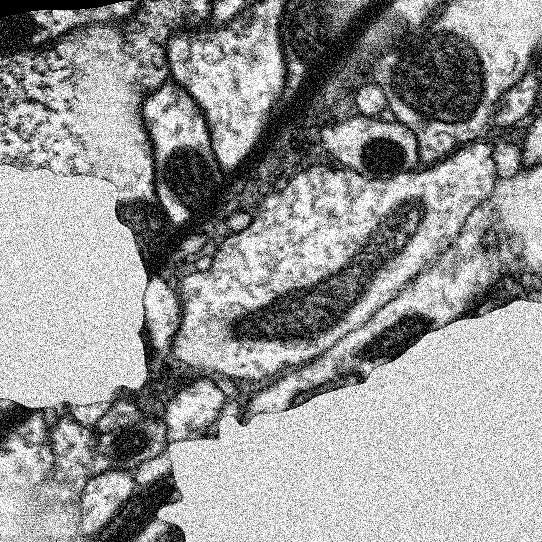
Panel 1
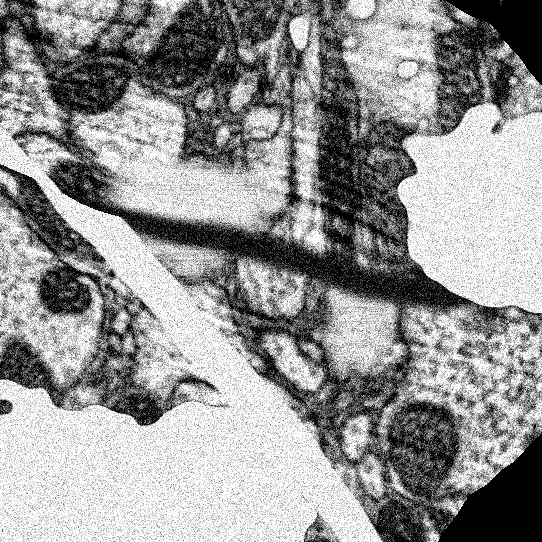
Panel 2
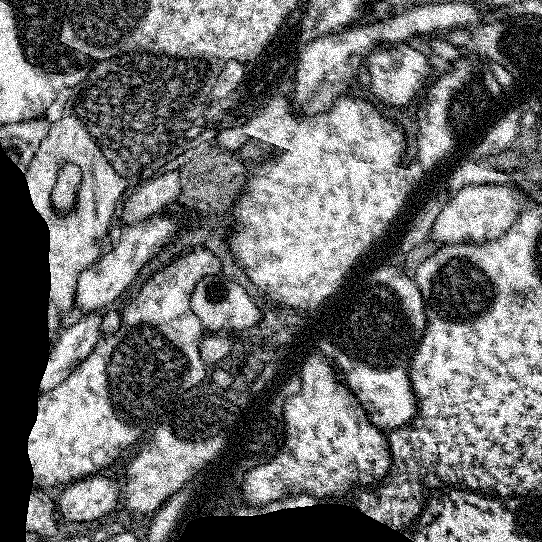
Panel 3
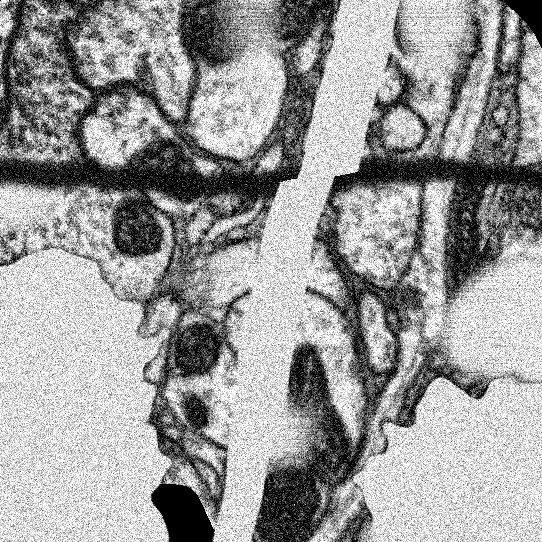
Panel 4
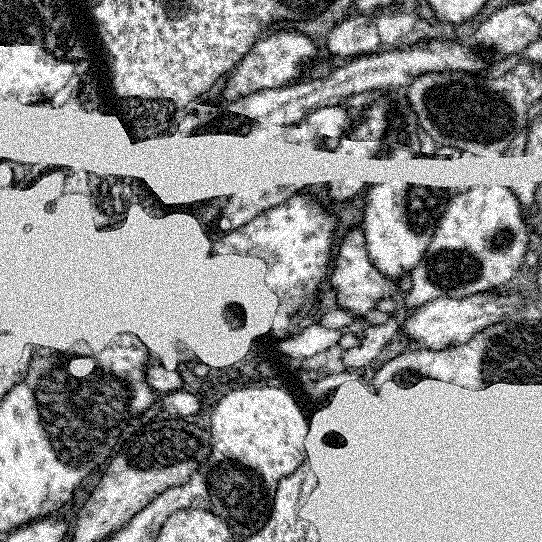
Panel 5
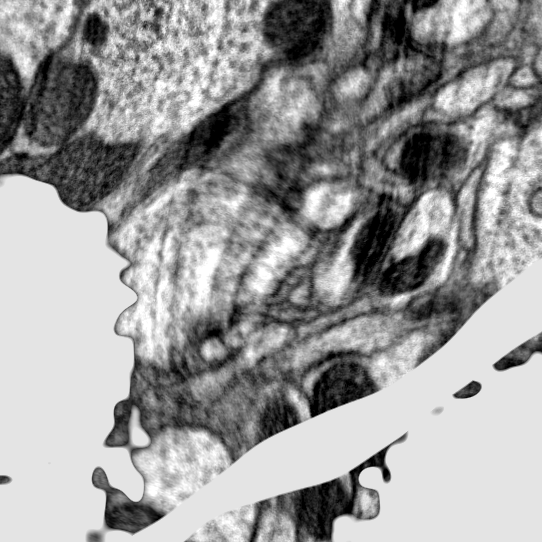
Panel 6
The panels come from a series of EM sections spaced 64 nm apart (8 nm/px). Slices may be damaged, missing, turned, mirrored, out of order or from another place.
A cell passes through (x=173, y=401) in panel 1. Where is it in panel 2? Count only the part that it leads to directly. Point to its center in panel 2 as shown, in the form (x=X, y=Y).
(x=309, y=378)

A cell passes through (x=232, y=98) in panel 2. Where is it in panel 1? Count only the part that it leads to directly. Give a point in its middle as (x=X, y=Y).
(x=370, y=100)

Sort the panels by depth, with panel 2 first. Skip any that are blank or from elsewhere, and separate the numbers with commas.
2, 4, 5, 3, 6, 1

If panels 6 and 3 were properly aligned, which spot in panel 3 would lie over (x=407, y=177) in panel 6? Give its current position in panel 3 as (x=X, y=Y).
(x=505, y=64)

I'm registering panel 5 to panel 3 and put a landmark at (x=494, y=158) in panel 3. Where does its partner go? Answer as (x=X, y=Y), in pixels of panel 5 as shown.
(x=493, y=297)

